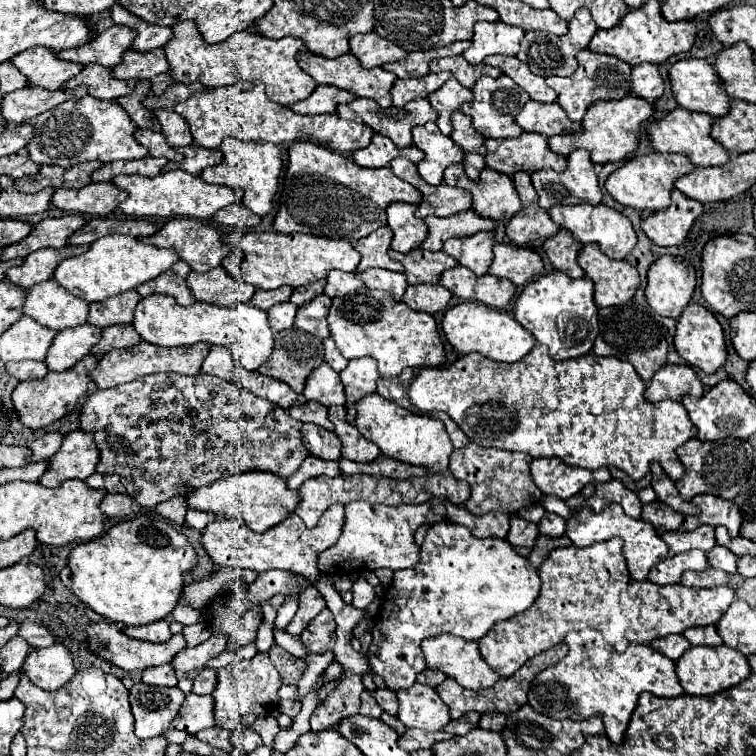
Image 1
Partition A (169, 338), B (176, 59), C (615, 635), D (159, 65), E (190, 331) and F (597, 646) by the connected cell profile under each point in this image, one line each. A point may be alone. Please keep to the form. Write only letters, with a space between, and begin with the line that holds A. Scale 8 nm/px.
A E
B
C
D
F

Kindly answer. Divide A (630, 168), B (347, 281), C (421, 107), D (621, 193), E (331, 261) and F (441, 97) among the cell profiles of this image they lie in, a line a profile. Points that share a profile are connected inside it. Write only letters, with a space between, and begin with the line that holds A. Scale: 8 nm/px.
A D
B
C
E
F

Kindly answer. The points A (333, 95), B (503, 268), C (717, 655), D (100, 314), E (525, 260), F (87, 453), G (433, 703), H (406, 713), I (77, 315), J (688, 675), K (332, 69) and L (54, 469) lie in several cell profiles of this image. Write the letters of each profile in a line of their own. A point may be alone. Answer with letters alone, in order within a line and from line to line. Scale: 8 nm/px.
A
B E
C J
D
F L
G H
I
K

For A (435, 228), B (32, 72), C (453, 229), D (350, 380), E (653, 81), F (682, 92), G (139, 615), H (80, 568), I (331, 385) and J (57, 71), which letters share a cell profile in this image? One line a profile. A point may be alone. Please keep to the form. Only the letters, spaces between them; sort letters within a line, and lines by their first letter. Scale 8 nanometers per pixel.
A C
B J
D
E
F
G H
I

